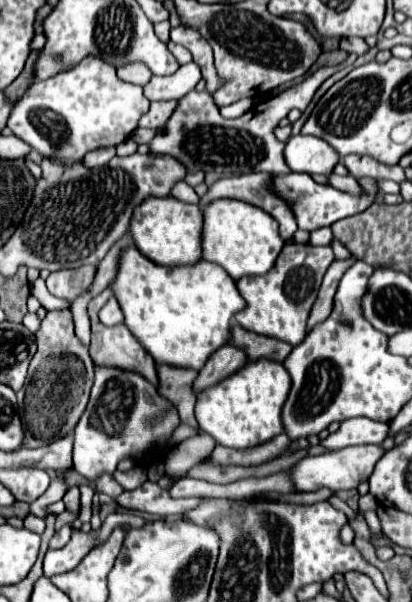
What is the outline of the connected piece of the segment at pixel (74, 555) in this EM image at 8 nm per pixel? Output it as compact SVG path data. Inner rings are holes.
M111 513L101 529L97 533L81 533L79 529L73 529L73 535L71 535L71 541L63 547L63 549L49 549L47 555L45 555L45 561L43 561L43 573L45 577L53 577L53 575L59 575L59 573L67 573L67 571L73 571L73 567L77 567L83 557L99 543L103 543L111 531L117 527L117 525L129 525L133 529L137 527L143 527L143 519L137 517L137 515L129 515L129 513Z

